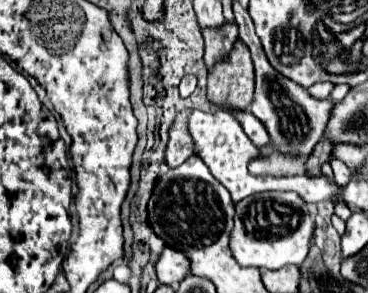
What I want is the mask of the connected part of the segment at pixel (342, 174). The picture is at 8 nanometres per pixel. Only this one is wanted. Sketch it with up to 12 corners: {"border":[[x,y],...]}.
{"border":[[341,160],[330,164],[340,188],[349,183],[352,172]]}

